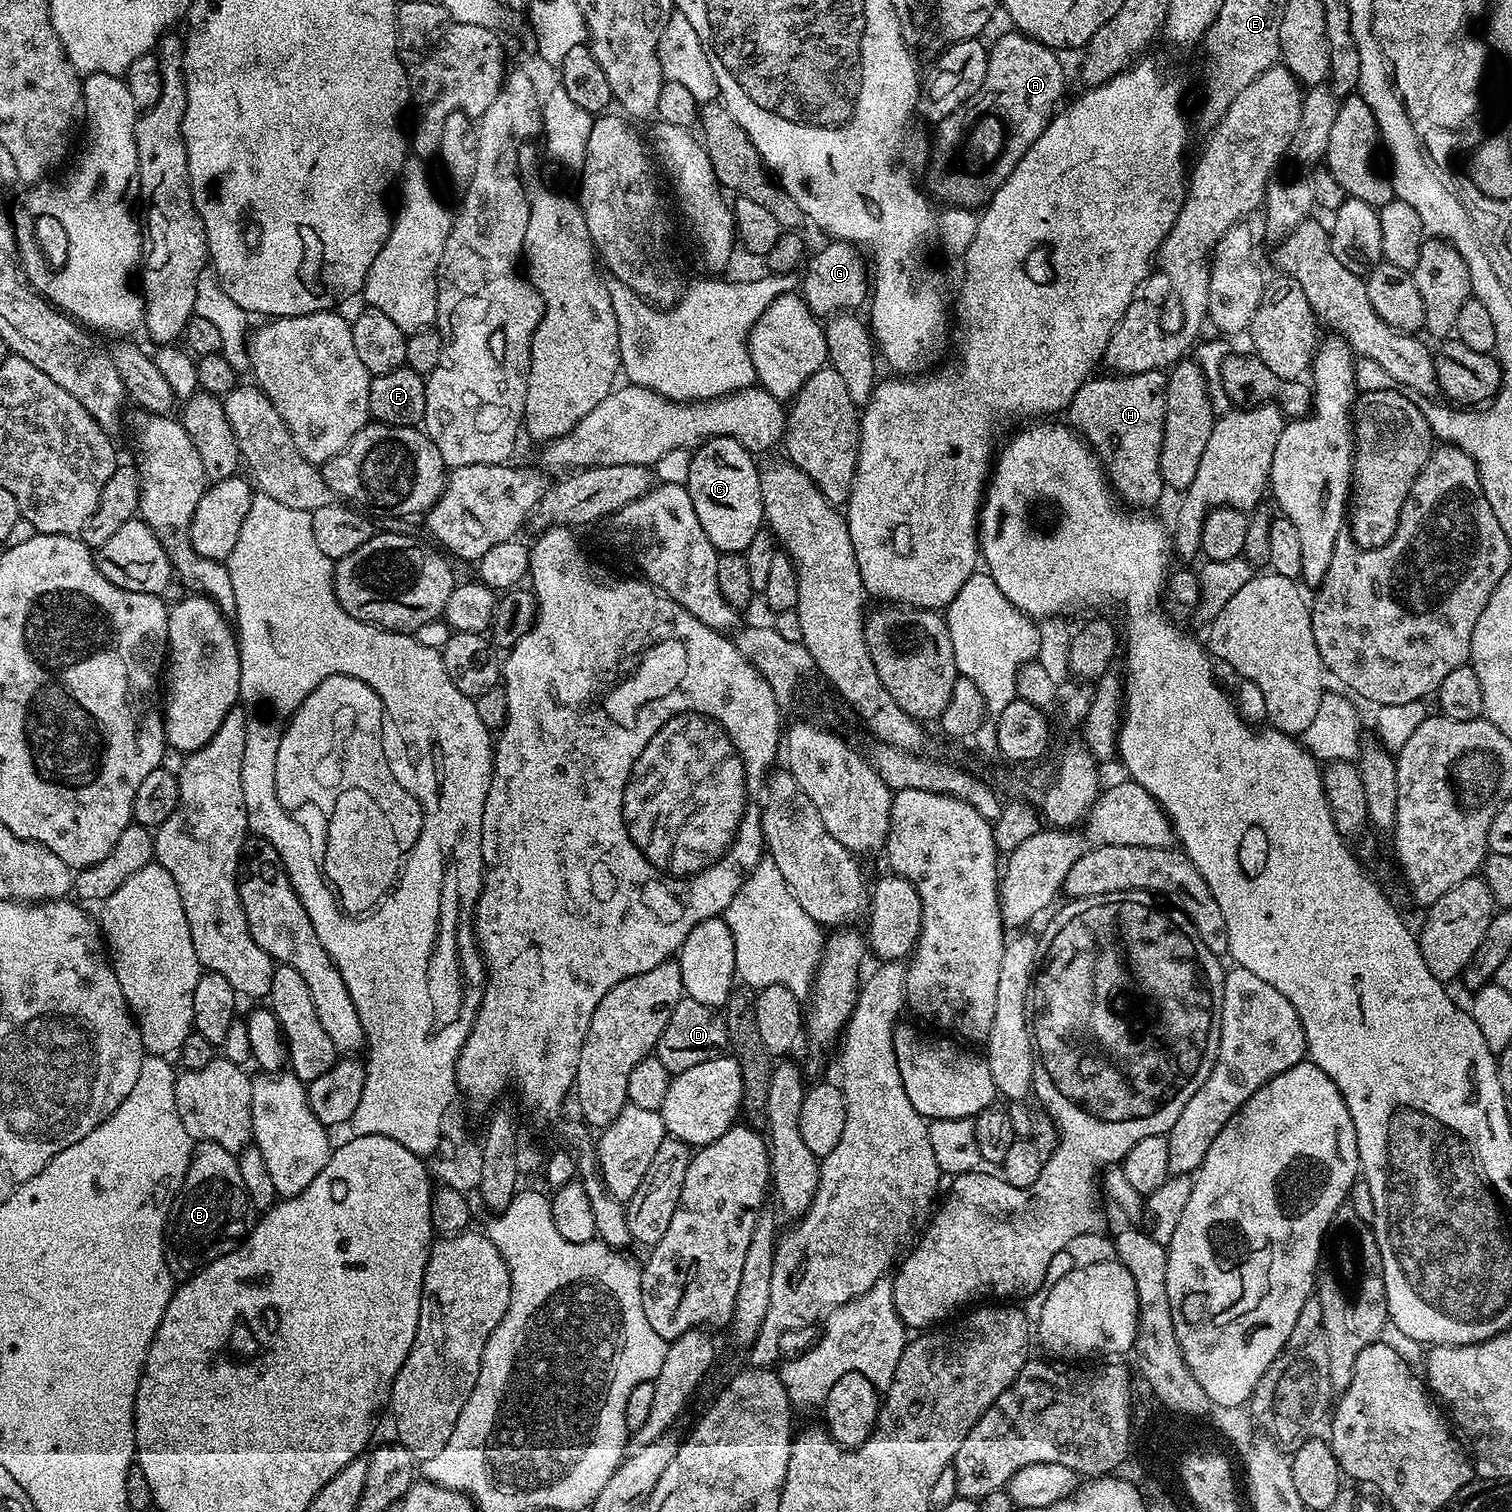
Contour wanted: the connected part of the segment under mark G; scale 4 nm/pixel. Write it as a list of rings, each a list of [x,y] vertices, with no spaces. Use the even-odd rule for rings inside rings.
[[[832,240],[829,245],[807,261],[808,273],[802,276],[802,297],[817,318],[827,318],[841,310],[860,310],[856,308],[863,304],[865,307],[870,296],[870,268],[865,253],[844,240]]]

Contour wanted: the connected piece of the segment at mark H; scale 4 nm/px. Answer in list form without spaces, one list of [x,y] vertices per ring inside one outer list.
[[[1134,372],[1131,374],[1104,374],[1089,378],[1074,394],[1066,409],[1066,420],[1093,449],[1101,450],[1102,464],[1115,495],[1125,500],[1125,505],[1136,510],[1147,509],[1147,504],[1156,504],[1160,495],[1166,492],[1166,485],[1160,473],[1160,455],[1164,437],[1164,391],[1168,385],[1167,375],[1158,372]]]

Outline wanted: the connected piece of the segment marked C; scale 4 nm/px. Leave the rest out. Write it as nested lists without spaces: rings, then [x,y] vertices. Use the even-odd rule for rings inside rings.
[[[714,436],[703,441],[693,451],[689,478],[686,483],[690,502],[694,502],[694,514],[706,530],[706,538],[717,553],[744,552],[746,546],[765,527],[761,469],[756,469],[757,457],[746,446],[728,436]]]

